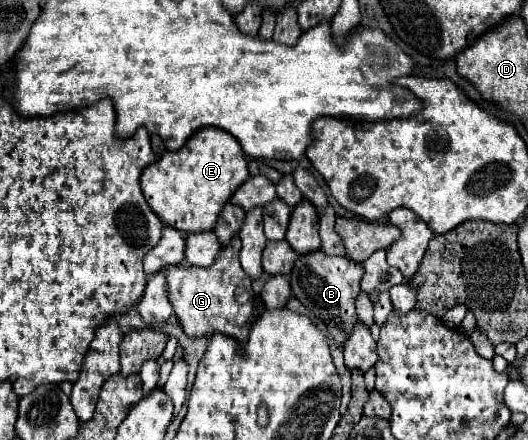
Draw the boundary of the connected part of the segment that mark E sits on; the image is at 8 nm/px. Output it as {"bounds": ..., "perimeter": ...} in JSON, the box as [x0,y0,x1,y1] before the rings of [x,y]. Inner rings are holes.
{"bounds":[140,127,248,233],"perimeter":[[[204,127],[198,129],[182,149],[168,151],[158,157],[158,161],[144,167],[140,187],[162,223],[176,227],[182,233],[196,233],[214,229],[224,203],[246,179],[248,161],[240,143],[222,129]]]}

